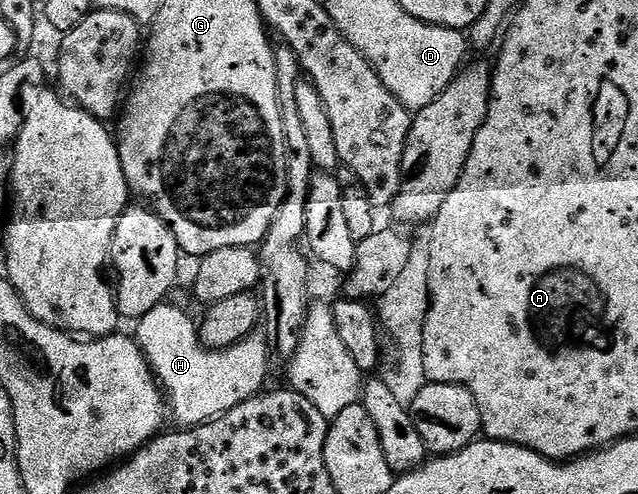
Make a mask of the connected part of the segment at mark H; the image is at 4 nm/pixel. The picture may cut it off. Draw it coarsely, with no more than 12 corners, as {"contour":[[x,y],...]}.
{"contour":[[172,301],[134,338],[181,428],[265,390],[268,330],[214,351]]}

